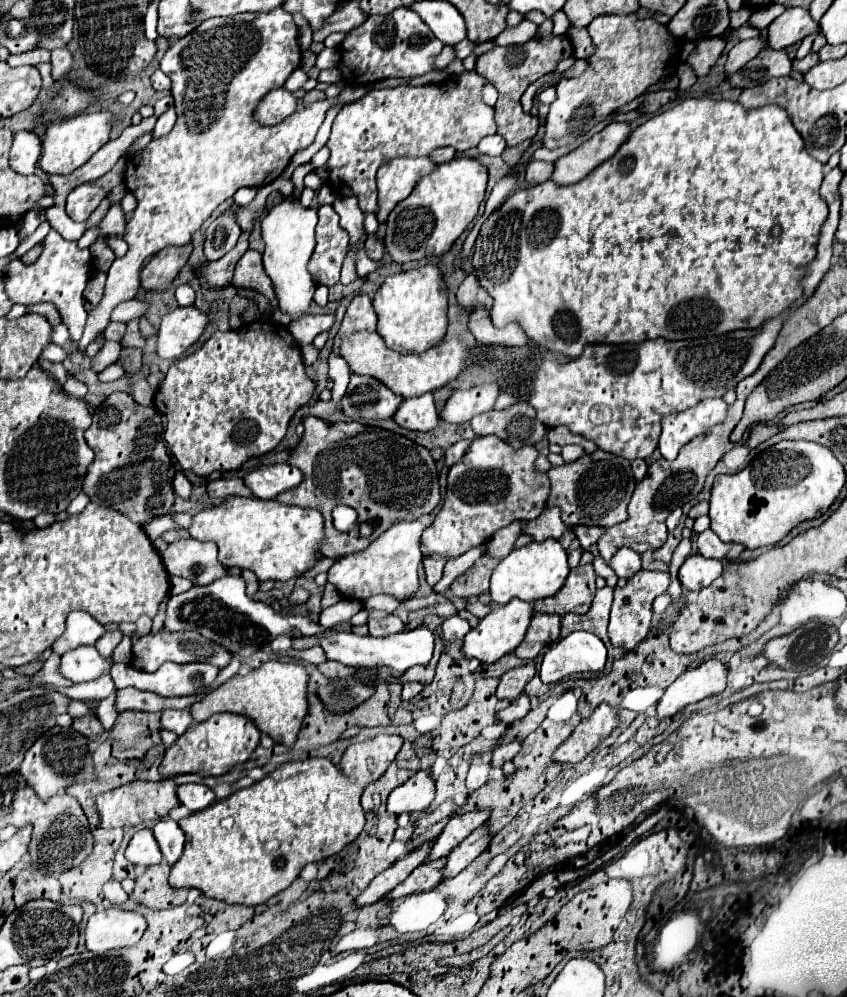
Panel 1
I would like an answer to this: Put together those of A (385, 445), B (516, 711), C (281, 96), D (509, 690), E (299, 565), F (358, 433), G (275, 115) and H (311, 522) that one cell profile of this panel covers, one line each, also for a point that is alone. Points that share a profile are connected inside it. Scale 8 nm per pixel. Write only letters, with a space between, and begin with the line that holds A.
A F
B
C G
D
E H

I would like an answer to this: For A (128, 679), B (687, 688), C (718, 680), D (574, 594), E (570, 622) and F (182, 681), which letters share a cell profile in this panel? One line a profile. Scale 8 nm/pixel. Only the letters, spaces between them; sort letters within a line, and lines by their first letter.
A F
B C
D
E

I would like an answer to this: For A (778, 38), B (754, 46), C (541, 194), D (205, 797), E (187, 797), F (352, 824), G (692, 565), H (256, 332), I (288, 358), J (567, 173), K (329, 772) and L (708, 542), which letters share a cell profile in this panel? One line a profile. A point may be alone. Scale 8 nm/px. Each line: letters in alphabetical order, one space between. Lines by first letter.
A
B
C
D E
F K
G
H I
J
L

